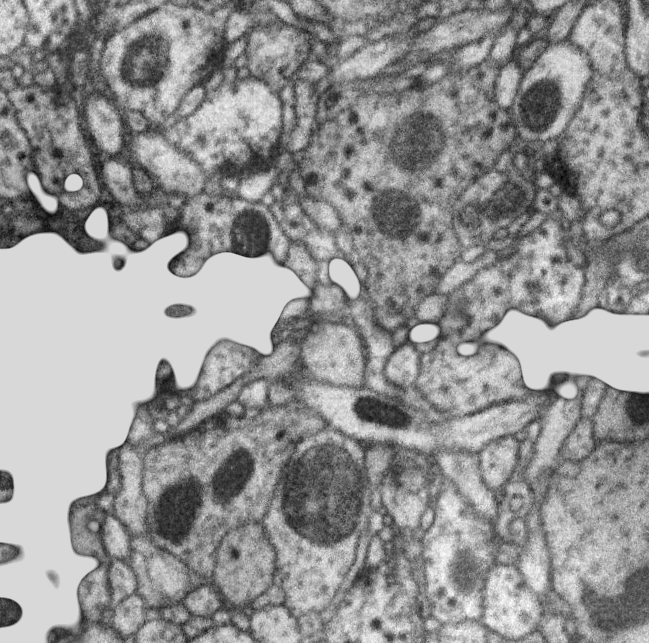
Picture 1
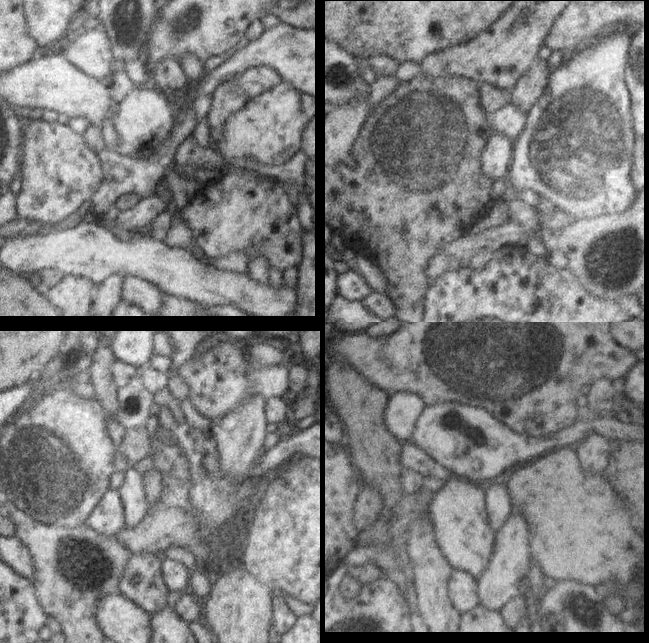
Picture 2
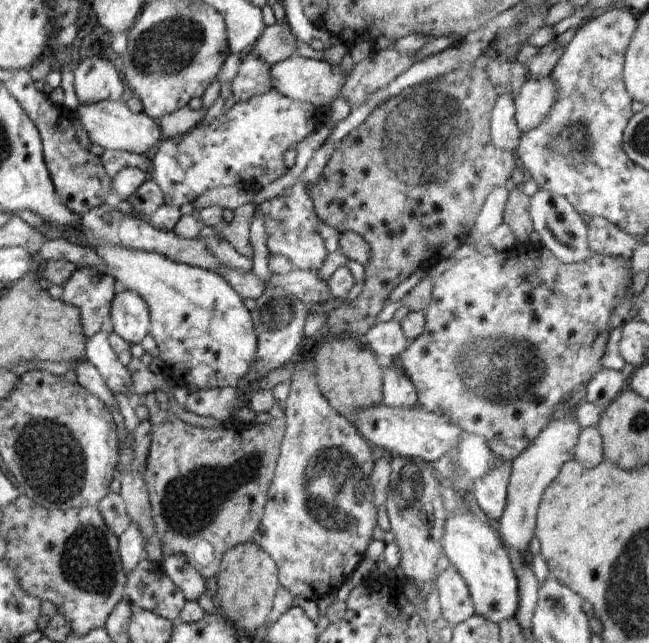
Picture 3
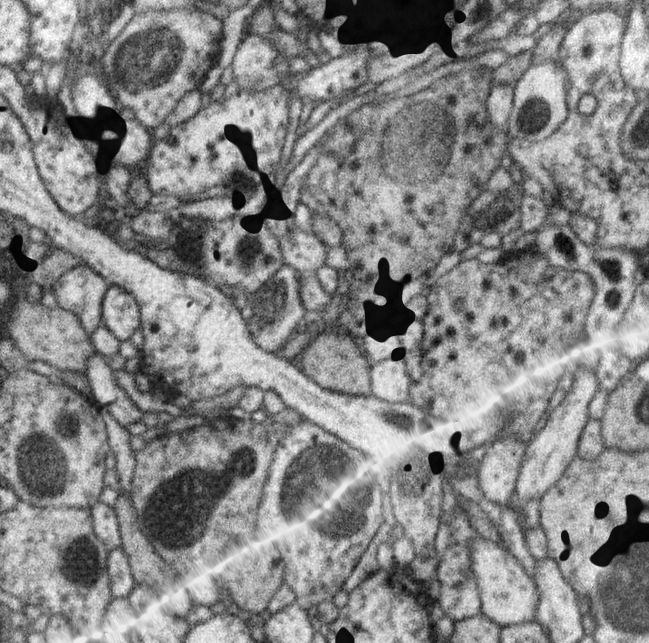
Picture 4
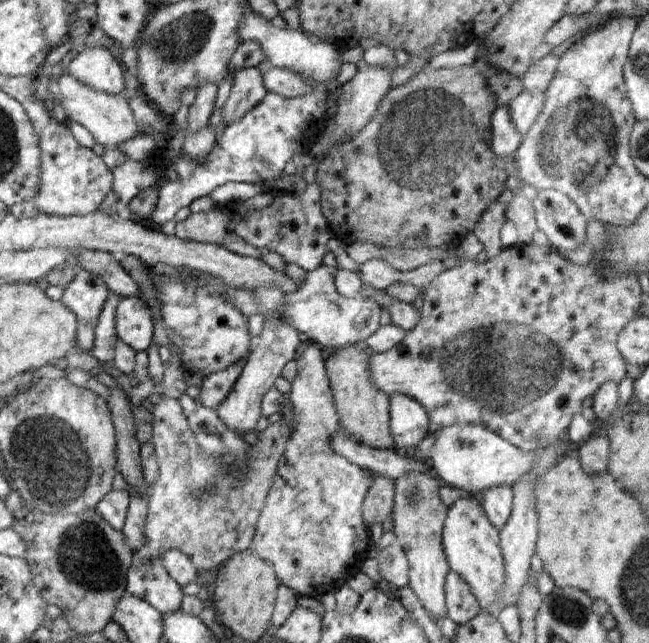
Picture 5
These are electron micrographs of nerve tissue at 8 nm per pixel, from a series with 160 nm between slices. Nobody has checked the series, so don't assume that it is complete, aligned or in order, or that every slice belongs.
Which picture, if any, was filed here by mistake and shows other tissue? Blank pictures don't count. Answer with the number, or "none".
none

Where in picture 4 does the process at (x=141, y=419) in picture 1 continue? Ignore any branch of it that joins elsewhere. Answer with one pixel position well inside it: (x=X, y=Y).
(x=106, y=393)

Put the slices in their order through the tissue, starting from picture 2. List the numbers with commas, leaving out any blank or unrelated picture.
2, 5, 3, 4, 1

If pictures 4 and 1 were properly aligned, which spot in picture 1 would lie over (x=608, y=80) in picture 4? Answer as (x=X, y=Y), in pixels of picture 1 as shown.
(x=614, y=76)

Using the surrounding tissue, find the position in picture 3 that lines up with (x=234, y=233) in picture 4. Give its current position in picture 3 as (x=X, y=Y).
(x=240, y=229)

